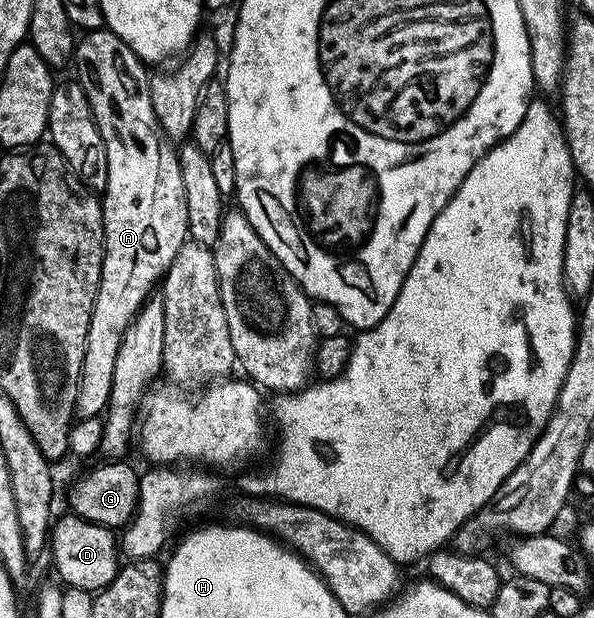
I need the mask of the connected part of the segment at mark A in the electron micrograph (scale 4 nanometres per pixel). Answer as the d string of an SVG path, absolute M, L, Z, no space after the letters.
M106 27L87 30L78 37L75 45L75 54L73 57L73 69L77 75L77 83L82 86L85 98L91 107L91 113L95 119L97 130L103 139L103 145L107 151L107 186L102 189L101 203L103 206L103 269L101 270L101 278L99 279L99 289L95 295L95 309L91 315L89 322L89 334L87 335L87 349L85 350L85 362L81 366L81 378L77 386L77 402L75 403L76 417L81 421L91 420L94 416L102 417L107 411L107 403L111 397L113 390L113 370L117 366L117 350L121 346L121 338L125 334L125 330L129 326L132 318L141 310L141 306L147 301L147 297L156 291L157 285L167 274L167 267L173 262L173 258L177 258L177 250L181 250L181 246L188 243L187 234L187 207L185 206L185 186L181 182L181 174L179 173L178 163L171 162L168 166L163 161L163 144L164 137L159 131L159 123L153 114L153 102L151 101L151 82L149 79L148 65L140 60L137 54L133 54L133 50L129 50L129 46L125 46L125 42L121 42L121 38L117 38L117 34L107 31Z

